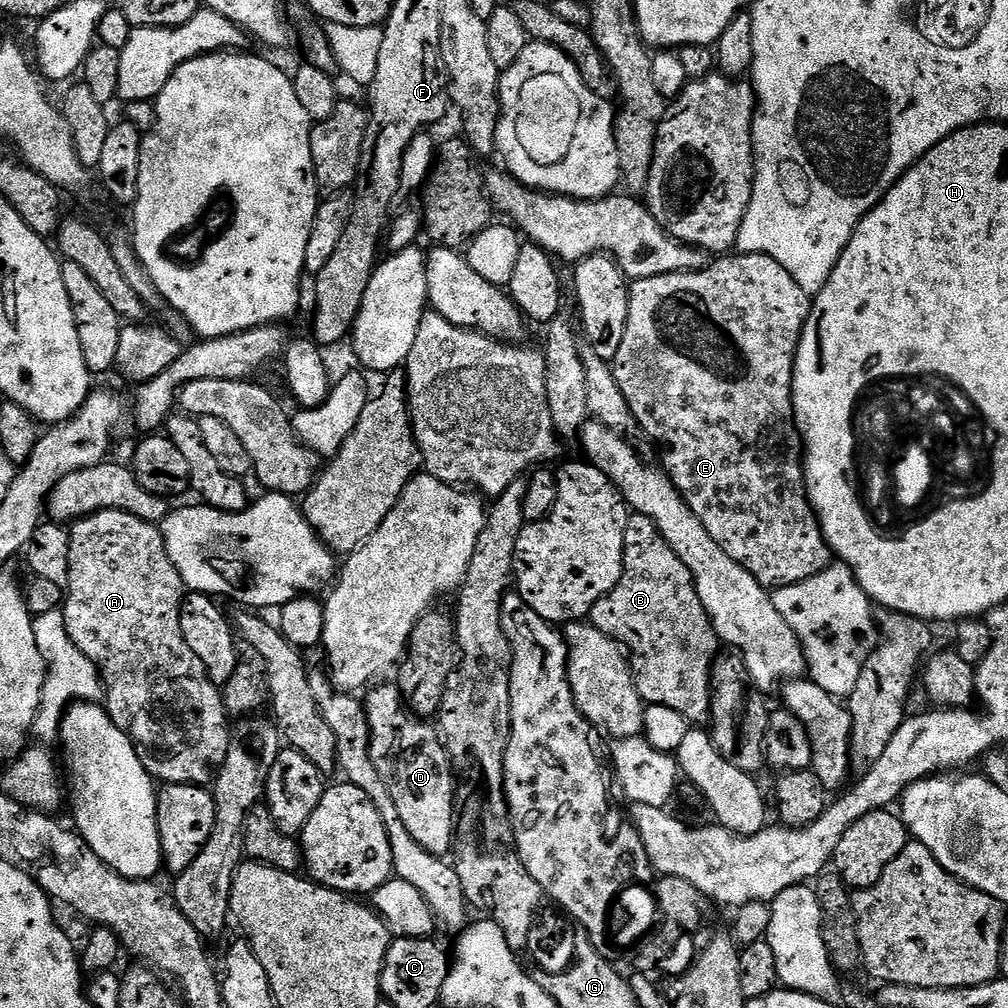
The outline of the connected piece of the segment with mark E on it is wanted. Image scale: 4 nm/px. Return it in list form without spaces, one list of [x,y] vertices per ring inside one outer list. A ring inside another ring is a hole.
[[[740,252],[724,254],[713,260],[716,260],[713,264],[712,261],[705,263],[704,268],[697,272],[679,272],[631,281],[626,334],[622,334],[622,346],[618,346],[618,354],[610,361],[610,367],[618,382],[618,390],[622,390],[622,398],[626,398],[632,417],[636,420],[636,428],[644,431],[664,451],[663,471],[667,472],[688,508],[694,510],[698,522],[706,526],[706,534],[710,534],[710,538],[714,538],[714,542],[718,542],[718,546],[722,546],[722,550],[726,550],[726,554],[730,554],[738,566],[750,570],[763,588],[775,590],[794,586],[826,570],[834,560],[831,546],[824,541],[816,511],[808,501],[808,486],[804,483],[804,441],[800,438],[792,405],[796,351],[800,345],[800,332],[812,309],[812,300],[806,290],[802,290],[802,286],[790,278],[786,269],[778,266],[778,262],[766,254]]]

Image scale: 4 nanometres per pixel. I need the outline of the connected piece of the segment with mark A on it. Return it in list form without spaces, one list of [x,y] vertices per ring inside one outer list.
[[[118,510],[96,512],[93,516],[86,516],[83,520],[77,520],[71,525],[70,578],[68,579],[62,611],[66,630],[70,634],[74,646],[78,646],[78,650],[82,650],[82,654],[86,654],[86,658],[90,658],[90,662],[94,662],[94,666],[100,670],[100,679],[104,681],[104,696],[106,701],[108,700],[108,704],[106,703],[108,716],[123,732],[127,732],[132,743],[136,745],[138,758],[144,763],[149,774],[157,781],[164,784],[199,784],[204,786],[213,779],[214,773],[223,764],[228,748],[234,742],[234,736],[230,731],[230,724],[228,728],[230,717],[228,711],[224,708],[224,697],[221,689],[213,680],[208,678],[206,666],[202,666],[202,658],[198,658],[198,654],[194,654],[194,650],[190,650],[190,646],[186,646],[186,638],[182,638],[180,605],[184,603],[185,595],[184,583],[178,574],[178,570],[170,562],[168,551],[164,545],[163,531],[157,525],[147,524],[142,518],[138,518],[134,514],[126,514]]]

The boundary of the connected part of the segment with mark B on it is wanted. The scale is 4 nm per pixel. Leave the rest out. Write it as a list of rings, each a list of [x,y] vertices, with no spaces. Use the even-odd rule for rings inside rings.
[[[632,512],[626,522],[622,578],[610,594],[594,602],[590,623],[624,645],[645,705],[670,707],[689,722],[707,721],[710,670],[722,641],[698,598],[690,570],[662,538],[658,526],[641,512]]]

